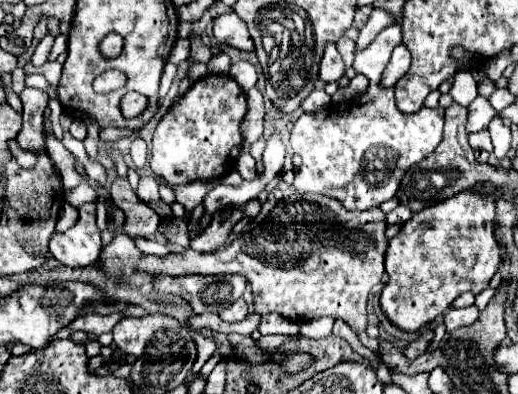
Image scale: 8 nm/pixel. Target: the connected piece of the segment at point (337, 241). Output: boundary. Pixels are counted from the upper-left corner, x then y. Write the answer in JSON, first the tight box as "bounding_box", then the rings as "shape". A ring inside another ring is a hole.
{"bounding_box":[98,195,388,351],"shape":[[[290,195],[282,201],[276,203],[276,207],[266,215],[266,219],[262,223],[258,223],[254,229],[250,229],[248,233],[240,235],[238,239],[234,239],[228,247],[222,247],[214,253],[198,253],[192,249],[186,249],[184,255],[182,253],[170,253],[166,257],[156,257],[156,255],[144,255],[136,249],[134,241],[120,233],[122,221],[124,221],[124,213],[110,203],[110,223],[116,229],[116,235],[112,239],[110,245],[104,247],[104,253],[100,255],[98,265],[112,277],[118,279],[118,275],[128,277],[132,273],[168,273],[168,275],[242,275],[248,279],[250,287],[252,287],[252,295],[254,295],[254,309],[258,315],[266,315],[266,313],[278,313],[286,319],[304,323],[304,321],[312,321],[312,319],[320,319],[320,317],[338,317],[342,321],[346,321],[350,325],[350,329],[358,335],[360,343],[366,345],[372,351],[380,349],[378,339],[370,339],[366,333],[366,325],[368,325],[368,311],[366,311],[366,303],[370,297],[370,291],[374,285],[378,285],[380,281],[384,281],[386,277],[386,269],[384,269],[384,255],[388,249],[388,237],[386,237],[386,213],[382,209],[368,209],[368,211],[360,211],[360,213],[352,213],[348,209],[344,209],[340,205],[340,201],[332,201],[324,195]],[[286,205],[314,205],[314,223],[298,223],[298,221],[290,221],[286,219],[284,211]]]}

